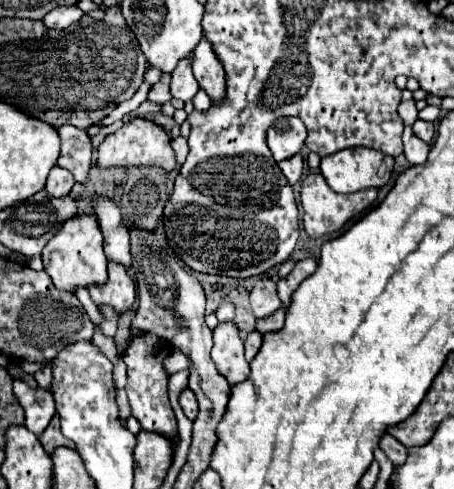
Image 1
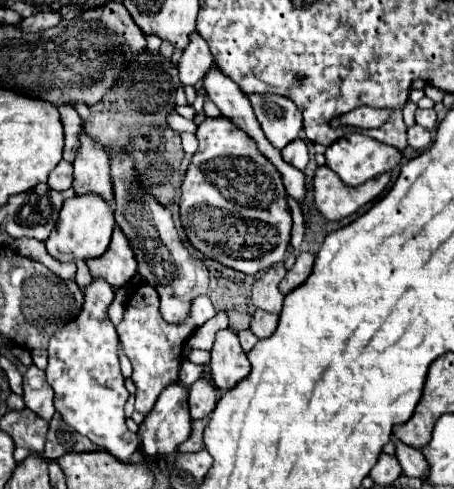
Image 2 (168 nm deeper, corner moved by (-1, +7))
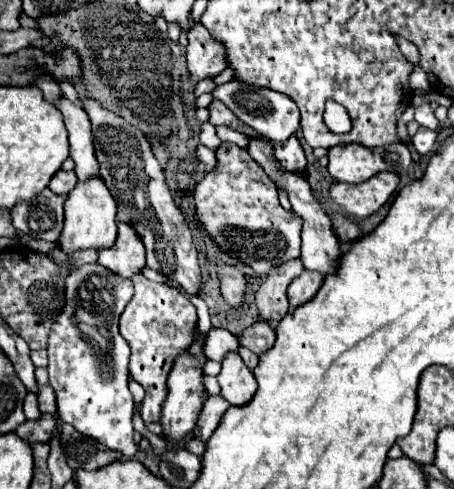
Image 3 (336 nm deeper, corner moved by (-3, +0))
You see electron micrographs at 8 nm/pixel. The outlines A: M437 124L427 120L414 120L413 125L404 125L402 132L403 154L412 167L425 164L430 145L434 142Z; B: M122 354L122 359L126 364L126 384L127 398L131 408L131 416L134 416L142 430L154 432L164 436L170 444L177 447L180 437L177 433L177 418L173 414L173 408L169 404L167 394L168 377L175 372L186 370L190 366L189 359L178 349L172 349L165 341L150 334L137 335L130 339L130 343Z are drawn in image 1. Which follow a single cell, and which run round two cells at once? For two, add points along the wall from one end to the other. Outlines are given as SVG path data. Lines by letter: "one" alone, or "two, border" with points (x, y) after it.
A: two, border (412, 125), (411, 129), (426, 143), (430, 144)
B: two, border (172, 349), (162, 361), (163, 369), (168, 376)

